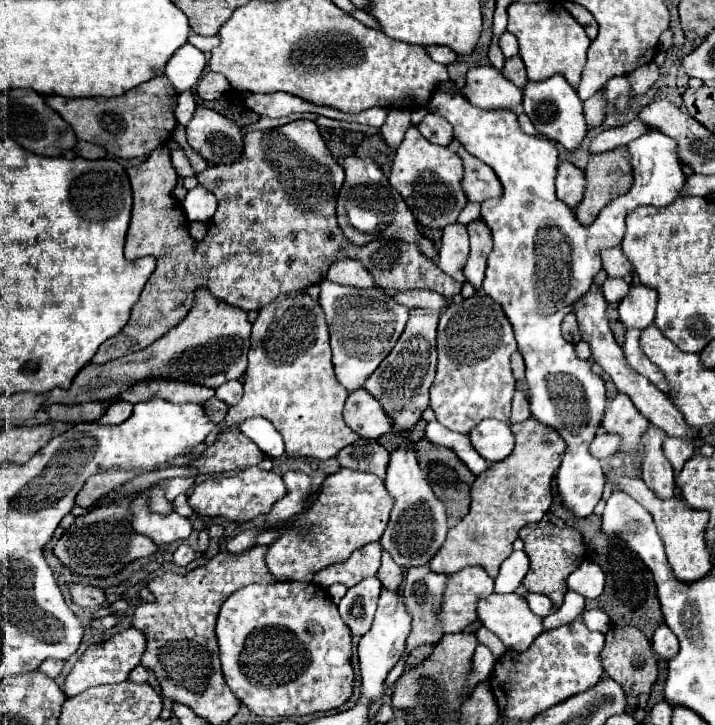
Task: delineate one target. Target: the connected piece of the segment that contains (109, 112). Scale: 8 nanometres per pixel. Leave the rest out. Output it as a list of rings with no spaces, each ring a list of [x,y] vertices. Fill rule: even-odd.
[[[159,75],[147,83],[141,83],[139,87],[127,91],[119,97],[89,97],[89,99],[65,99],[59,95],[45,97],[45,103],[57,111],[65,121],[73,127],[77,139],[101,145],[107,149],[107,153],[115,157],[143,157],[149,155],[153,149],[165,145],[173,129],[177,125],[175,121],[175,105],[177,105],[177,93],[171,89],[165,75]]]

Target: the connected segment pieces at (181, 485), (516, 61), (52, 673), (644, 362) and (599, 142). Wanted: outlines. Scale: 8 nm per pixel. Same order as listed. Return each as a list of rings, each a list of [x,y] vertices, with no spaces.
[[[173,477],[173,479],[167,479],[167,481],[161,481],[161,491],[165,493],[167,501],[171,503],[179,493],[185,493],[185,491],[191,487],[191,483],[193,483],[193,481]]]
[[[511,57],[505,61],[505,67],[501,71],[511,83],[515,83],[519,89],[523,89],[527,85],[527,73],[525,73],[525,65],[521,61],[521,57]]]
[[[47,659],[47,661],[43,661],[43,663],[39,665],[39,671],[43,671],[45,675],[49,675],[51,679],[55,679],[55,677],[59,675],[61,667],[63,667],[63,661],[55,661],[55,659]]]
[[[637,329],[627,331],[621,349],[623,349],[623,353],[625,353],[629,365],[631,365],[637,373],[645,375],[645,377],[647,377],[651,383],[655,383],[661,391],[669,393],[669,385],[667,385],[667,381],[663,379],[661,371],[659,371],[659,369],[645,357],[645,353],[641,351],[641,345],[639,345],[639,333],[641,333],[641,331],[637,331]]]
[[[633,119],[631,123],[627,125],[621,125],[621,127],[613,127],[613,129],[607,129],[607,131],[601,131],[599,135],[595,135],[591,139],[591,145],[589,145],[589,153],[591,155],[597,155],[597,153],[603,153],[603,151],[611,151],[615,147],[623,147],[627,145],[629,141],[637,139],[641,133],[649,131],[649,127],[637,119]]]

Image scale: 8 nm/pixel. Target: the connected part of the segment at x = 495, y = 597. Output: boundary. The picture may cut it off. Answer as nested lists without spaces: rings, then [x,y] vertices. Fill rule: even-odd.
[[[493,593],[477,601],[477,619],[495,633],[509,651],[527,651],[541,635],[541,617],[531,613],[517,593]]]

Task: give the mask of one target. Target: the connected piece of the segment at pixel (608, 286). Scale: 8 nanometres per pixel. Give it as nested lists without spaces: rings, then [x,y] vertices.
[[[607,279],[601,287],[607,303],[619,303],[627,293],[629,293],[629,285],[623,279]]]

